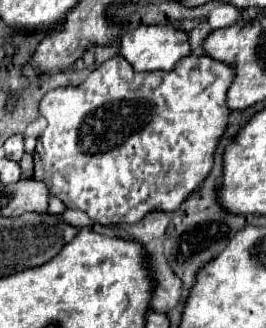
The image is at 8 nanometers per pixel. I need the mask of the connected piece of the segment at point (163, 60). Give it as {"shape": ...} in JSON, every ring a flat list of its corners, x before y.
{"shape":[[138,26,120,38,120,56,130,62,136,72,146,70,172,70,176,62,190,54,188,34,174,26]]}

